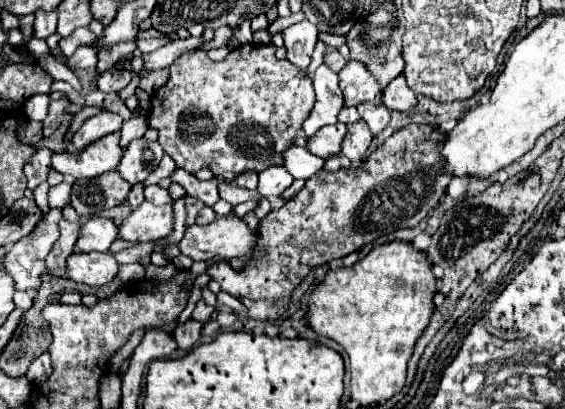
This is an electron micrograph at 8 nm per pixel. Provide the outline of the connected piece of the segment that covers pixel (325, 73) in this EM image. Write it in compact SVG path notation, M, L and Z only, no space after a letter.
M320 65L314 71L314 91L316 91L316 103L308 119L304 121L306 137L312 137L324 125L336 123L338 113L344 107L342 91L338 87L338 75L326 65Z

